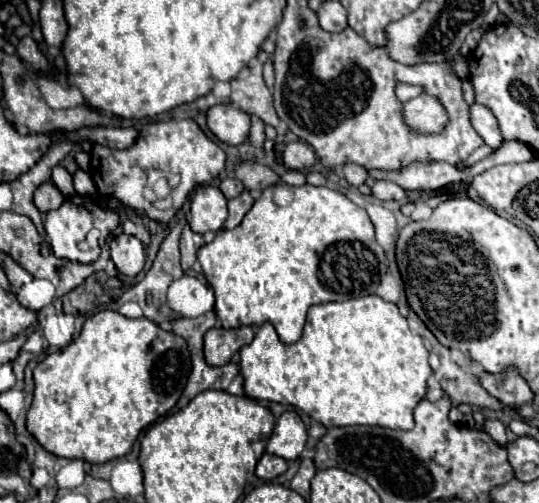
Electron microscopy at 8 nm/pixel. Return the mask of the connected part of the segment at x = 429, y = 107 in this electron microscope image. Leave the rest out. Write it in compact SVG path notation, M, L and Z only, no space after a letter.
M427 94L417 96L415 100L405 102L405 120L413 130L421 130L421 132L431 132L437 134L443 130L443 126L447 124L447 114L443 110L443 106Z

